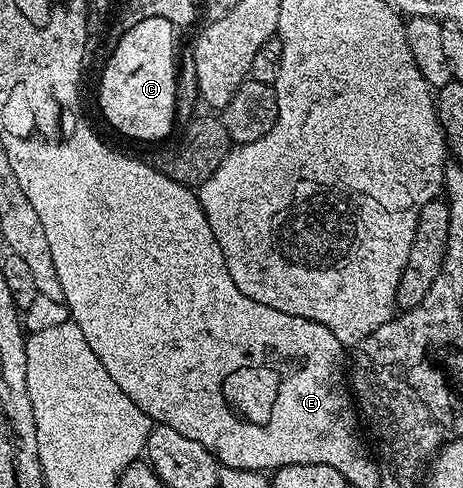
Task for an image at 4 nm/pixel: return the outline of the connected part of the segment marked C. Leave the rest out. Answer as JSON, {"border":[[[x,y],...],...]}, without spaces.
{"border":[[[142,19],[142,23],[129,25],[123,31],[100,73],[100,109],[122,136],[136,141],[160,141],[176,121],[177,30],[166,19]]]}

